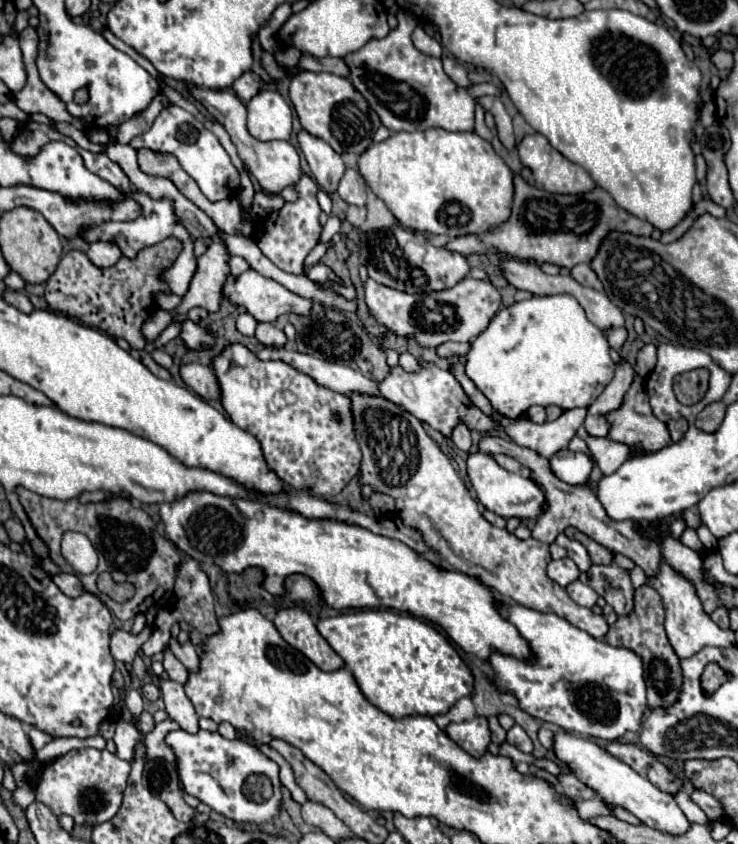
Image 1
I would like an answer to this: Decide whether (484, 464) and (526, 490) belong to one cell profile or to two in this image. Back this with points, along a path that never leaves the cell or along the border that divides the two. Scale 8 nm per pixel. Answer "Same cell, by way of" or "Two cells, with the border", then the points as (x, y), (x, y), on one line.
Same cell, by way of (505, 484)

